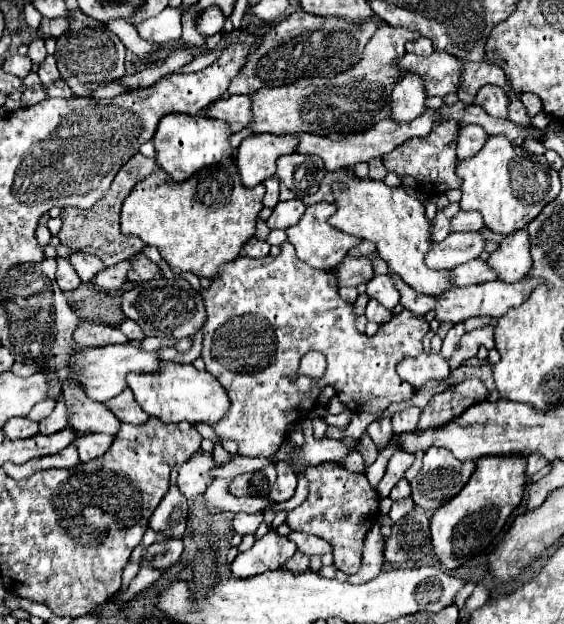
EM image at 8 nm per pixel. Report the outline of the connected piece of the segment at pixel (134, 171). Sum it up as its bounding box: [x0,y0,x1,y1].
[59,153,157,265]

